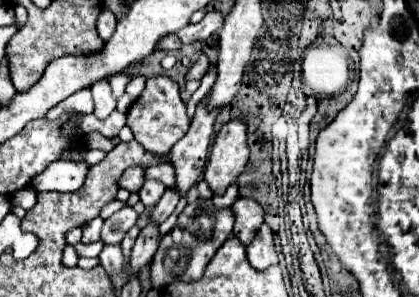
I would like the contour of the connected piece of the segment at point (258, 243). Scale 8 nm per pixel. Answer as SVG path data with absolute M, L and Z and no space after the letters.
M266 223L256 233L254 241L246 247L246 255L248 255L250 265L254 269L258 269L258 271L262 271L262 269L278 263L278 255L276 255L274 241L272 241L272 229Z

